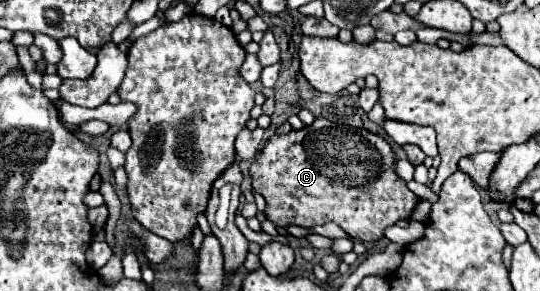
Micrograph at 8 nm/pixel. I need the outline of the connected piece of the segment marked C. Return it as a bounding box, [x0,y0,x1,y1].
[250,119,416,241]

